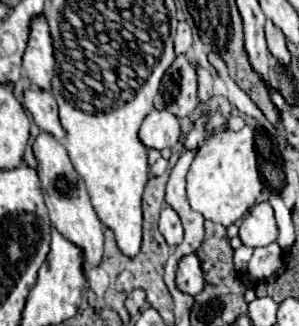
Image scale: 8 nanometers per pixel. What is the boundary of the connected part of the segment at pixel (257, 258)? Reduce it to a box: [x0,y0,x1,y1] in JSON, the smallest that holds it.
[248,244,282,280]

